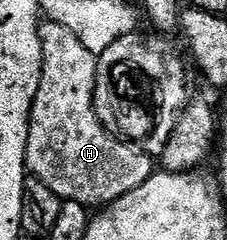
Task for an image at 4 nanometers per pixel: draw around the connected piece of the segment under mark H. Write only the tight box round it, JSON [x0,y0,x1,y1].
[26,20,155,208]

